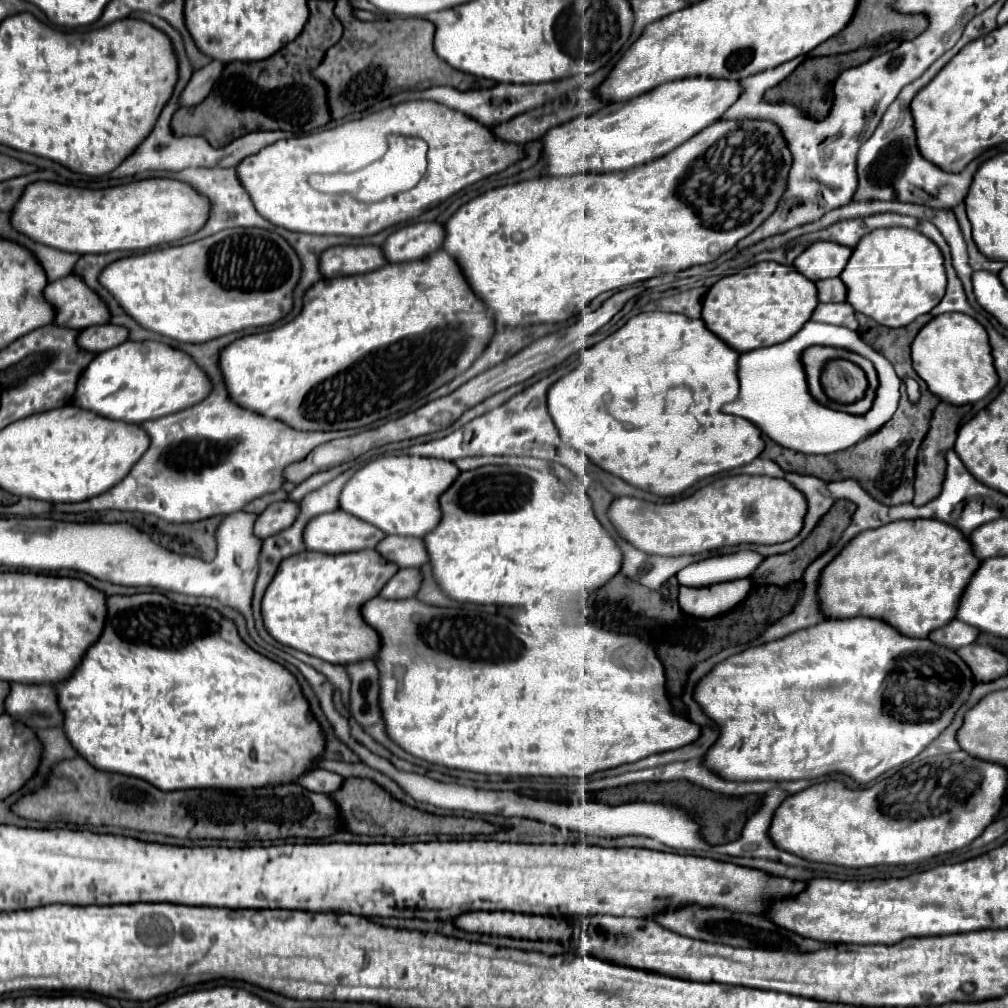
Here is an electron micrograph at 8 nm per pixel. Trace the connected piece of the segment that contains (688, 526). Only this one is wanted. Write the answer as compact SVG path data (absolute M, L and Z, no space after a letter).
M726 476L670 504L616 498L608 516L616 530L638 550L660 556L702 554L736 544L778 544L792 540L804 526L808 504L792 484L770 476Z

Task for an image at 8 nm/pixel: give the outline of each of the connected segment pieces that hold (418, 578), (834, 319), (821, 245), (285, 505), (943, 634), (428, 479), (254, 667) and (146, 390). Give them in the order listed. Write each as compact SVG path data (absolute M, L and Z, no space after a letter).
M402 568L398 574L382 588L382 598L414 598L422 586L422 572L420 568Z
M842 302L842 304L818 304L818 310L812 314L812 320L858 330L854 308L848 302Z
M816 242L796 258L794 266L806 278L818 282L824 278L840 276L850 256L852 256L852 248L848 246L840 246L832 242Z
M294 500L274 502L258 516L258 520L254 524L254 532L258 538L264 540L264 538L292 526L292 522L296 520L298 514L300 514L300 502L294 502Z
M952 620L944 628L934 630L928 638L932 642L938 642L942 646L950 646L950 648L958 650L958 648L962 648L966 644L972 644L978 638L978 630L974 626L970 626L970 624L960 622L960 620Z
M380 456L372 462L368 462L364 468L360 468L344 486L340 494L340 508L350 512L352 516L366 520L386 534L398 534L398 536L426 536L430 530L434 530L440 522L440 496L452 482L460 476L460 470L454 462L440 460L440 458L424 458L424 456Z
M146 592L134 596L110 596L108 598L108 616L100 640L88 648L84 660L74 670L74 674L62 682L54 684L58 690L58 702L64 710L64 730L72 746L92 762L92 766L132 774L152 782L160 790L186 790L186 788L228 788L228 790L248 790L264 786L292 784L296 778L304 776L308 770L314 770L318 758L326 748L326 738L320 728L320 722L310 712L310 704L302 694L302 688L294 674L290 674L282 664L254 652L238 634L236 624L222 616L214 608L206 606L182 606L172 602L160 592Z
M124 342L116 348L100 352L82 372L74 394L74 404L92 410L104 418L140 424L156 420L202 402L212 390L206 372L190 354L176 350L164 342Z

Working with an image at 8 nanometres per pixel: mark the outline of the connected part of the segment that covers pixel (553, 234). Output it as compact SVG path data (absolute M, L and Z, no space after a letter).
M720 120L708 126L708 130L702 130L696 134L696 138L690 138L684 142L684 146L678 146L672 150L672 154L666 154L664 158L652 160L644 166L632 168L632 170L618 170L608 174L574 174L568 178L534 178L524 180L510 186L500 186L494 190L488 190L462 208L446 222L446 240L444 250L456 258L460 268L464 270L472 290L486 302L486 306L494 312L494 320L498 326L528 326L528 324L540 324L540 322L562 322L570 316L576 316L584 310L586 304L590 304L598 294L616 290L622 286L632 286L636 282L668 274L668 272L680 272L696 264L708 264L720 258L724 252L734 248L738 240L752 234L778 206L782 194L786 192L786 180L792 166L792 152L788 150L788 144L784 136L780 134L780 128L776 122L768 120Z

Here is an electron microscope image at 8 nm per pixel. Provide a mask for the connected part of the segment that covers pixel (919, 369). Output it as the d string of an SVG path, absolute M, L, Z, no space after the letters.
M950 312L930 320L912 342L912 366L928 388L948 404L974 404L998 384L988 334L968 314Z

